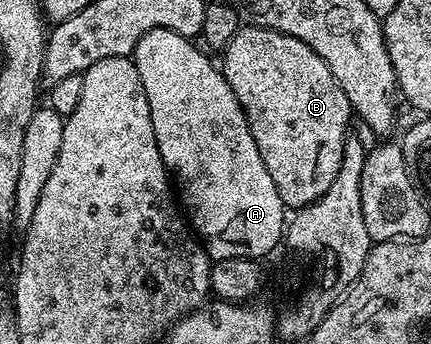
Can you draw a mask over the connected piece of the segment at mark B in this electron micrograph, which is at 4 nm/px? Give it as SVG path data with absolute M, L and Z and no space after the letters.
M256 25L241 27L237 31L237 35L233 35L233 39L227 44L226 49L222 50L221 57L223 57L223 61L221 60L223 77L229 83L233 95L237 95L237 103L241 103L243 113L249 123L249 131L253 131L253 139L257 143L257 151L261 151L261 159L265 163L265 171L269 171L269 176L273 179L273 187L277 187L277 195L281 195L284 206L288 210L294 211L304 209L309 203L321 199L321 195L325 195L325 191L329 191L329 186L333 183L333 179L337 179L337 171L341 171L343 148L349 136L347 124L351 120L353 121L349 99L345 99L345 91L341 91L341 87L333 79L329 67L325 67L322 59L309 46L301 43L301 39L293 39L289 35L278 33L272 29L259 29Z

